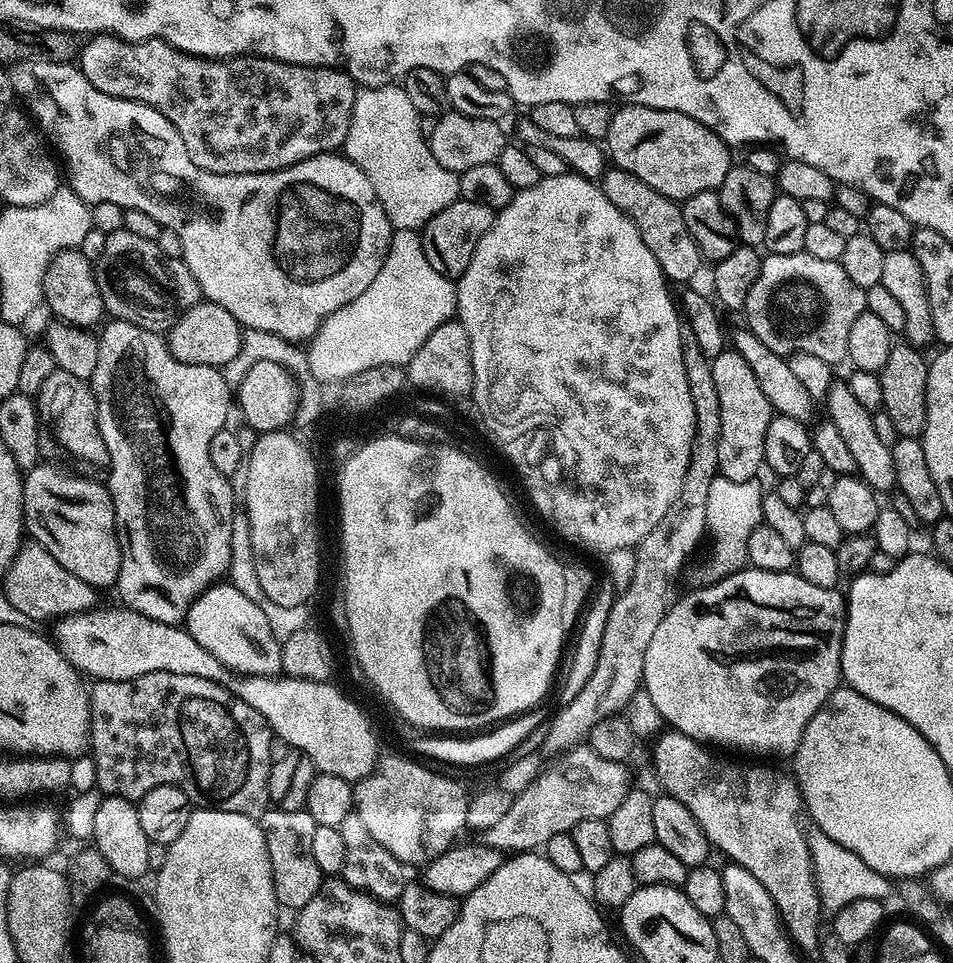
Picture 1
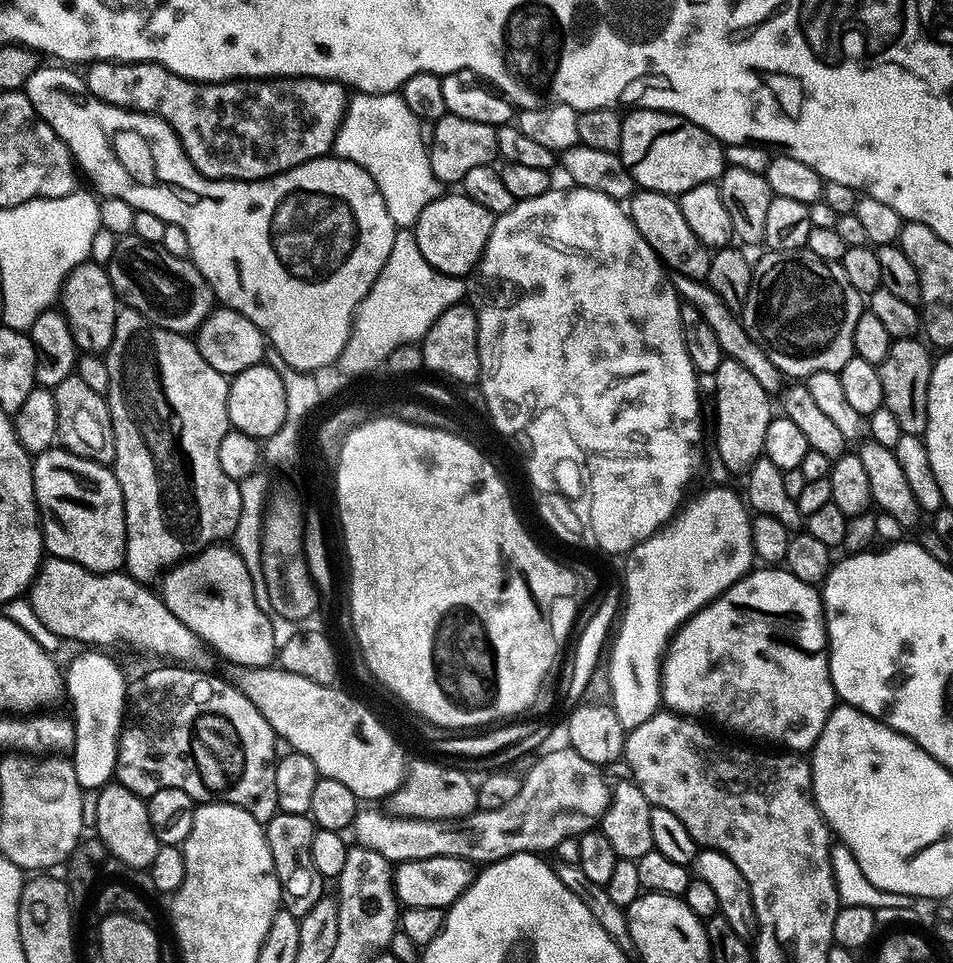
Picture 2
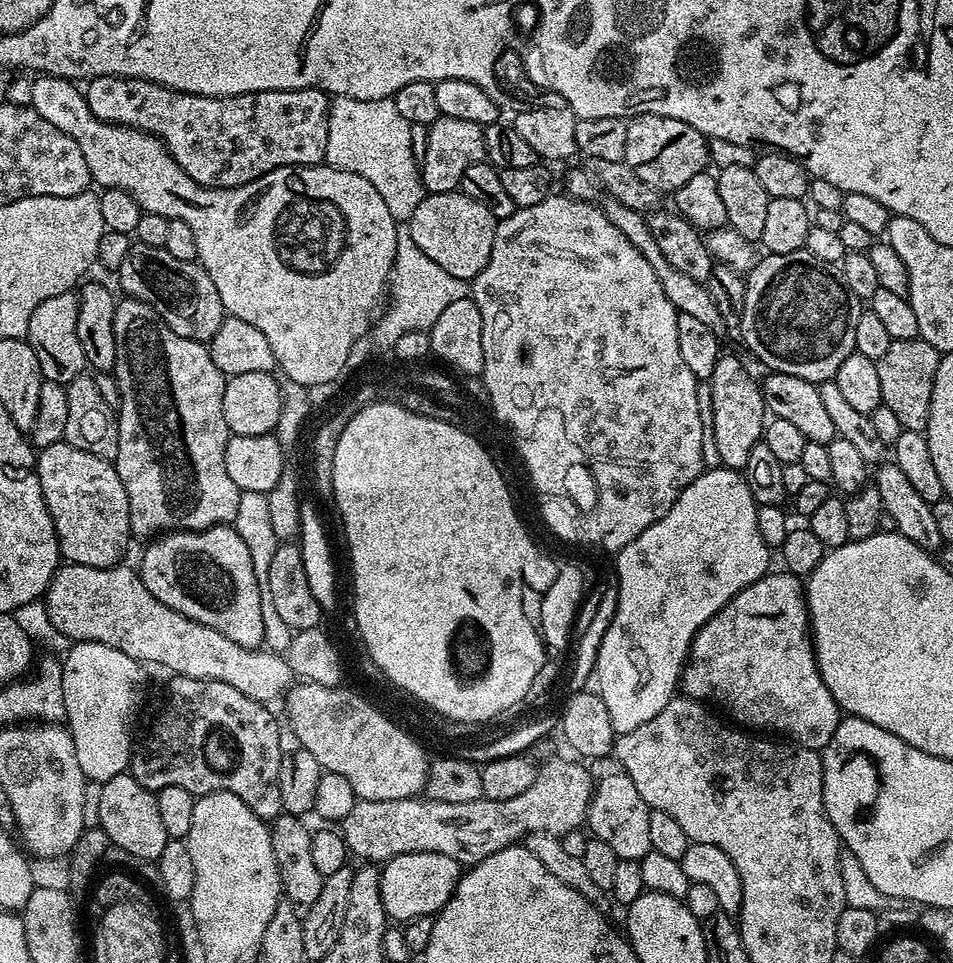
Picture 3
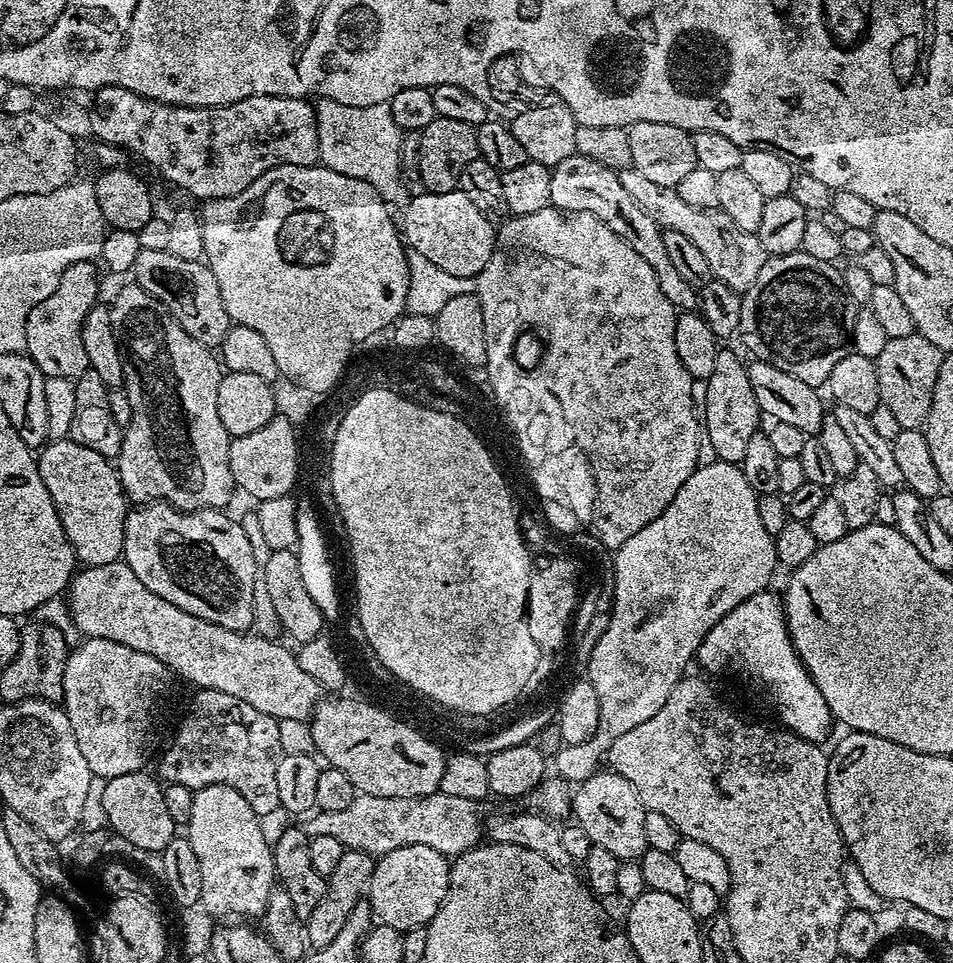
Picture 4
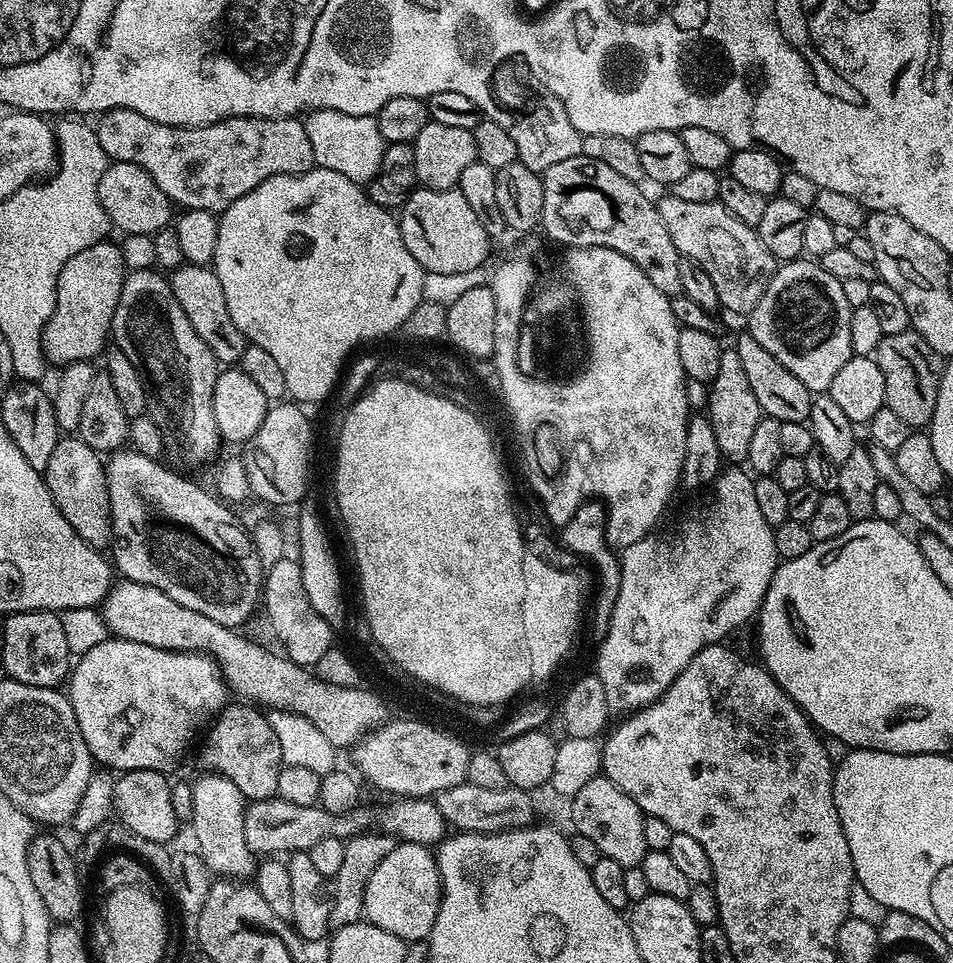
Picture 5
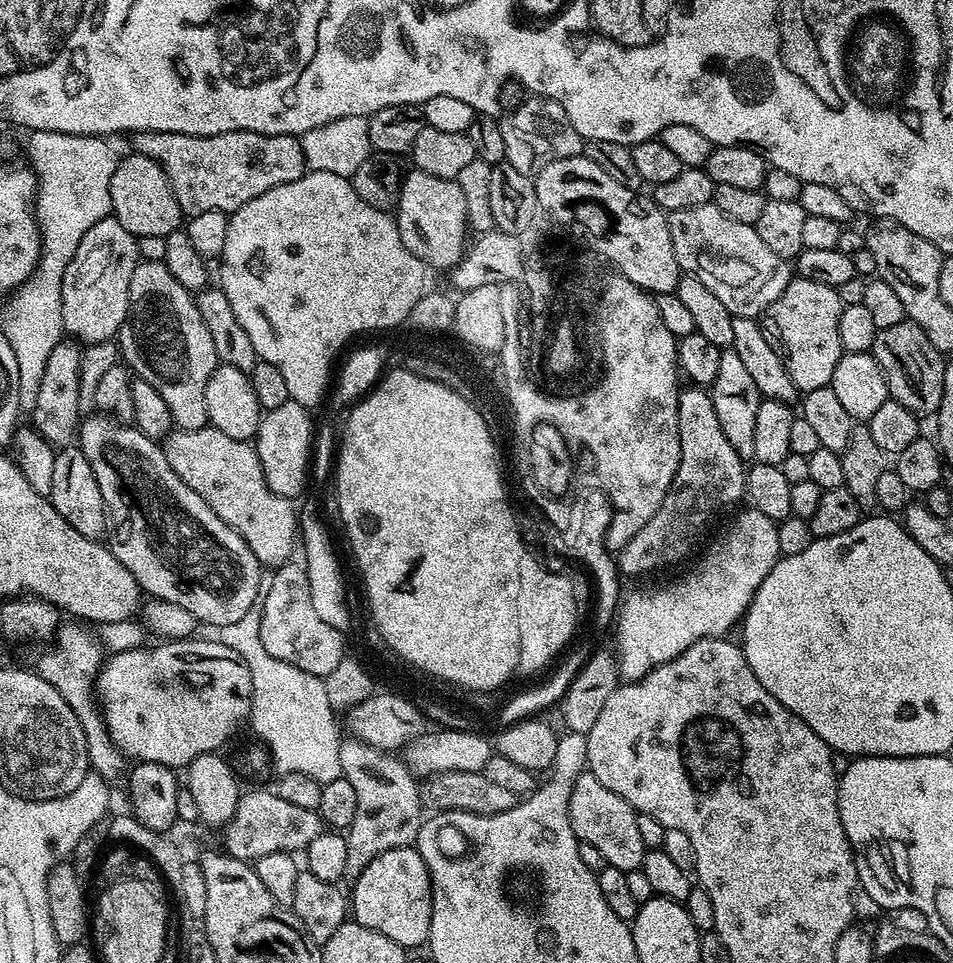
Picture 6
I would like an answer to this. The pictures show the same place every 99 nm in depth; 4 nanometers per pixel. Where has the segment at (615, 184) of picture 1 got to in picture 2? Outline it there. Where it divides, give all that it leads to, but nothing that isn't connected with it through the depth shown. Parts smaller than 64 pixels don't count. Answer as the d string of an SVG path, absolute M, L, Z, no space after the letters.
M636 190L627 201L626 211L634 226L638 226L638 234L646 238L646 242L669 273L691 280L707 281L712 252L705 244L698 242L694 230L690 230L686 218L682 218L677 197L667 196L661 192Z

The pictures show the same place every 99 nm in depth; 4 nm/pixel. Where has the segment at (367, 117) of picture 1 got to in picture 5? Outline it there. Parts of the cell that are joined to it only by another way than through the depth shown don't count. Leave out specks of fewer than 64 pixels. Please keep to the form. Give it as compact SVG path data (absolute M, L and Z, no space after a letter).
M318 110L303 117L306 138L314 149L315 167L334 170L350 178L350 182L367 186L379 174L383 165L386 141L378 130L375 116L355 116L342 114L338 110Z

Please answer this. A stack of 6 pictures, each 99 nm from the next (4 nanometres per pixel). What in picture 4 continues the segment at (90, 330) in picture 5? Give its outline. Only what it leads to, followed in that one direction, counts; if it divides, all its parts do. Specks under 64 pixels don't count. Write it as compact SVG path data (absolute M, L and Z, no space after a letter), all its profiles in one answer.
M83 260L67 268L58 282L58 290L54 290L46 302L38 302L38 306L34 306L26 319L26 354L38 366L38 370L42 370L44 376L75 380L77 376L89 371L86 346L82 342L82 324L86 322L86 314L90 314L90 310L101 299L100 276L95 267L97 265L93 261Z

